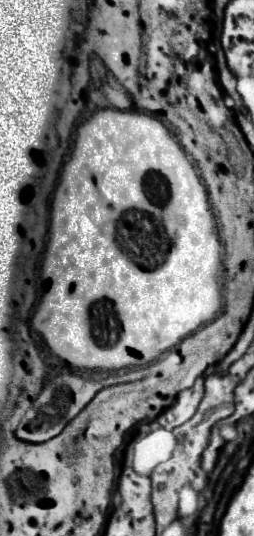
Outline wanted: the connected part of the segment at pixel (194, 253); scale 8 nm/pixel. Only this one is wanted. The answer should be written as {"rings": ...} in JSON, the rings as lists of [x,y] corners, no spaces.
{"rings":[[[110,107],[100,109],[78,127],[72,155],[66,161],[62,175],[60,175],[60,183],[54,191],[52,211],[50,211],[50,235],[48,235],[48,245],[46,245],[46,253],[42,261],[42,279],[48,285],[36,307],[32,325],[42,335],[42,339],[48,343],[52,353],[68,361],[72,367],[108,369],[108,371],[116,371],[124,367],[142,367],[158,359],[160,353],[168,351],[170,347],[180,343],[184,337],[188,337],[192,331],[196,331],[200,325],[206,325],[216,317],[222,305],[222,295],[218,289],[220,287],[218,269],[222,265],[220,251],[222,251],[222,243],[216,233],[214,215],[208,203],[206,187],[202,185],[194,169],[194,163],[190,161],[186,151],[180,147],[180,143],[170,135],[170,131],[150,113],[120,111],[120,109],[110,109]]]}

